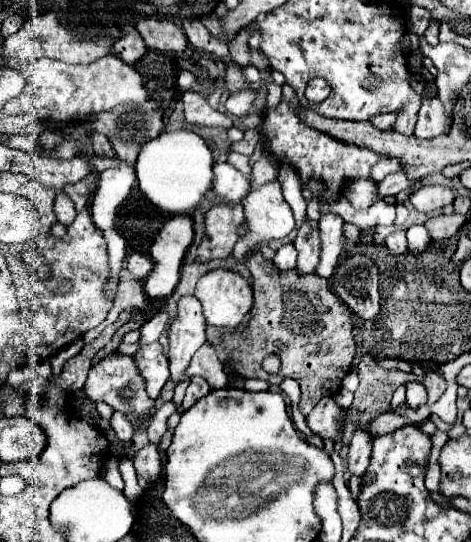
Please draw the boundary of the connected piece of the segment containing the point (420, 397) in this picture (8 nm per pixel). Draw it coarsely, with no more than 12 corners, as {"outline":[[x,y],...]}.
{"outline":[[420,382],[406,386],[410,408],[426,404],[426,390]]}

